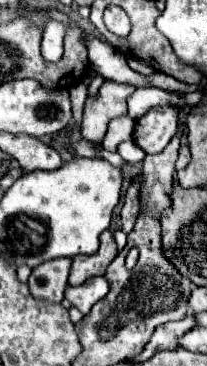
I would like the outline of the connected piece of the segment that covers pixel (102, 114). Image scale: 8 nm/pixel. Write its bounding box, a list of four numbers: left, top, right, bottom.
[80,81,134,143]

